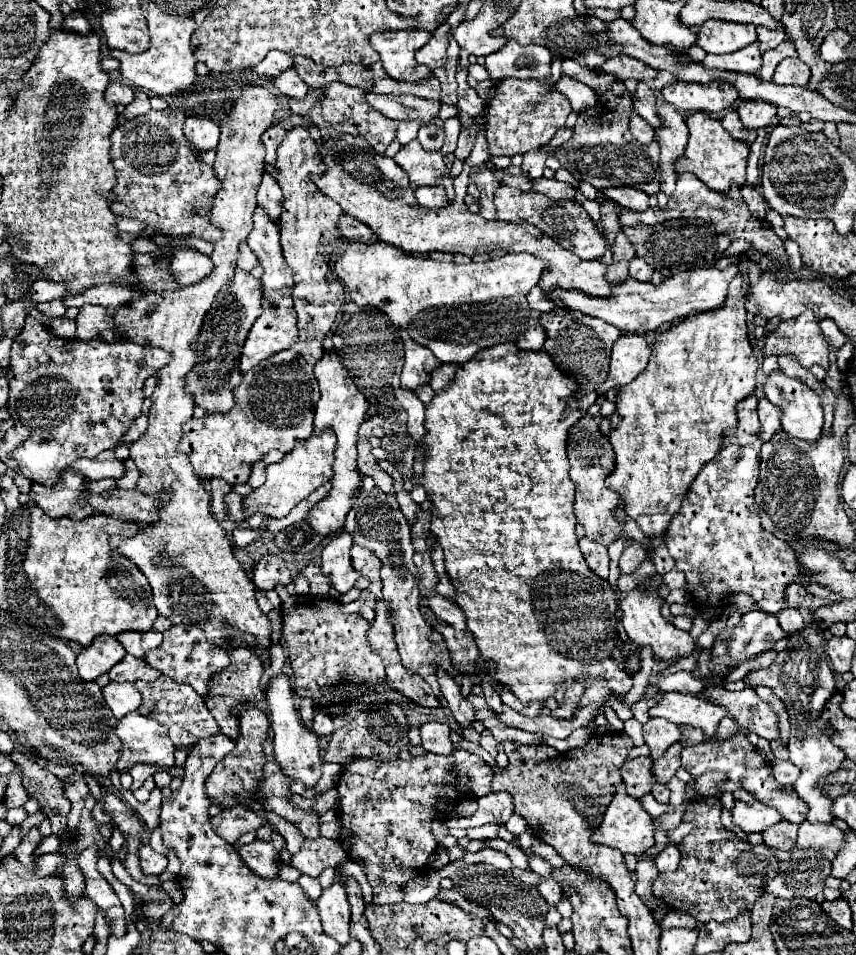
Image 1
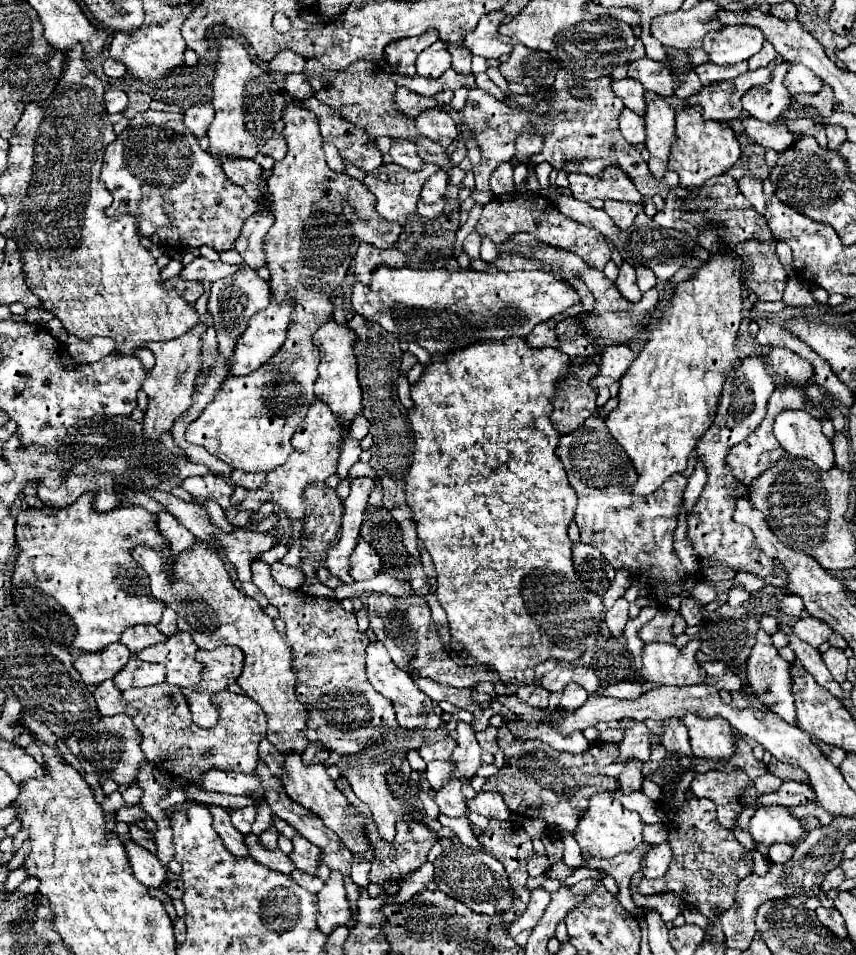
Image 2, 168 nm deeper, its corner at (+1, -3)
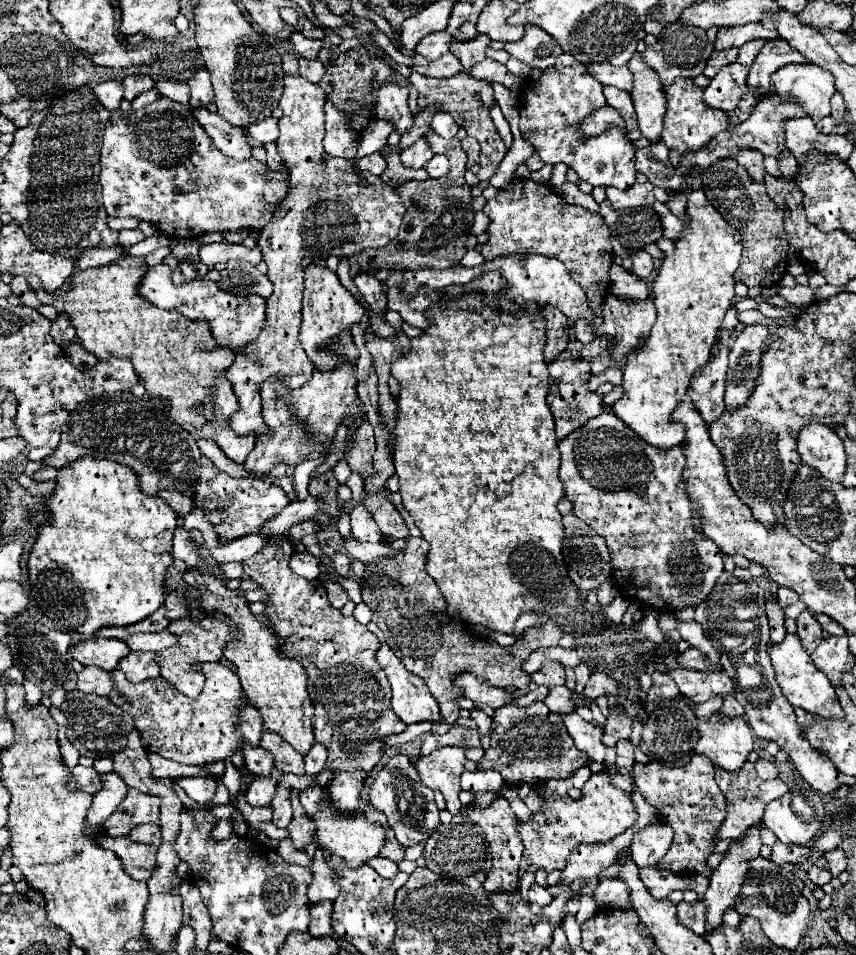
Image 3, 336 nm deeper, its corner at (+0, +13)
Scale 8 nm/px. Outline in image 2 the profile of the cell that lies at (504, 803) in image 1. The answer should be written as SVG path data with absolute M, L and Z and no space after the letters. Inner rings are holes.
M478 792L478 796L474 800L468 800L466 804L470 812L482 814L492 820L510 820L512 816L512 812L508 810L498 792Z

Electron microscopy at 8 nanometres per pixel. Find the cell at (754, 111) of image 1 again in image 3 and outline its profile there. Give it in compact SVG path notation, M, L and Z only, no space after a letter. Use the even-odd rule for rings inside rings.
M781 38L771 40L761 48L755 62L751 64L747 86L753 90L759 90L759 92L767 92L773 72L777 72L779 68L783 68L787 64L805 64L805 62L807 62L807 58L801 52L793 50L785 40L781 40Z

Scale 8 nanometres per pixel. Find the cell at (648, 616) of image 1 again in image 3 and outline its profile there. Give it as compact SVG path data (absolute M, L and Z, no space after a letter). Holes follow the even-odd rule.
M677 668L669 670L669 676L679 686L681 696L689 698L695 704L703 704L713 696L725 698L729 694L735 694L735 684L723 670L693 672L687 668Z

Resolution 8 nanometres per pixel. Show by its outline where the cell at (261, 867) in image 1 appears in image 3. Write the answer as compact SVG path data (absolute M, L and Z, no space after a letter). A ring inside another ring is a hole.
M193 776L193 778L179 778L175 780L175 784L179 784L185 794L195 800L199 806L209 802L209 796L213 796L217 782L211 776Z

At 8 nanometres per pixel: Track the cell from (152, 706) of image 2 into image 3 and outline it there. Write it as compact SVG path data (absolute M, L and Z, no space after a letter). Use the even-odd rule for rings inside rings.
M219 662L195 664L193 670L203 672L205 688L199 698L191 700L185 694L177 692L173 684L161 678L153 678L141 684L125 680L123 672L115 668L111 672L113 690L107 696L123 712L133 716L135 728L141 734L141 742L149 752L157 752L163 758L181 762L181 764L207 764L215 760L225 760L233 754L239 742L237 722L239 722L239 704L245 702L239 678L233 670Z

